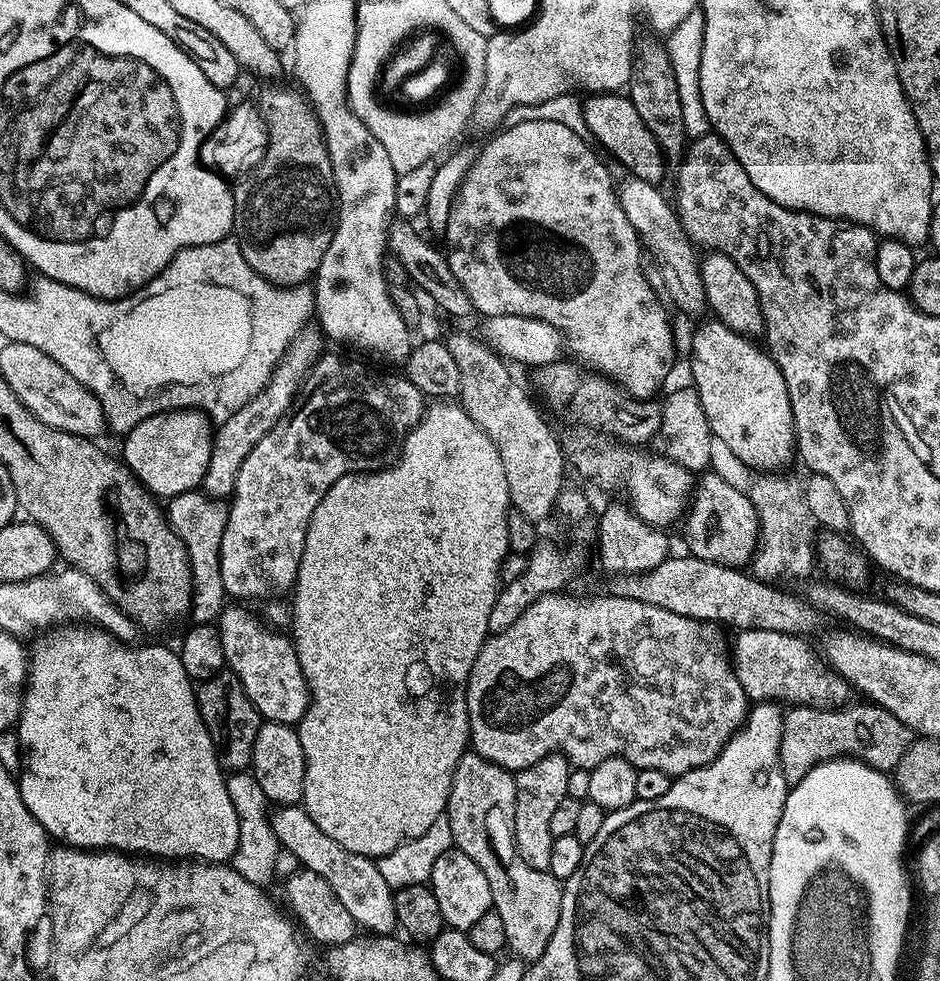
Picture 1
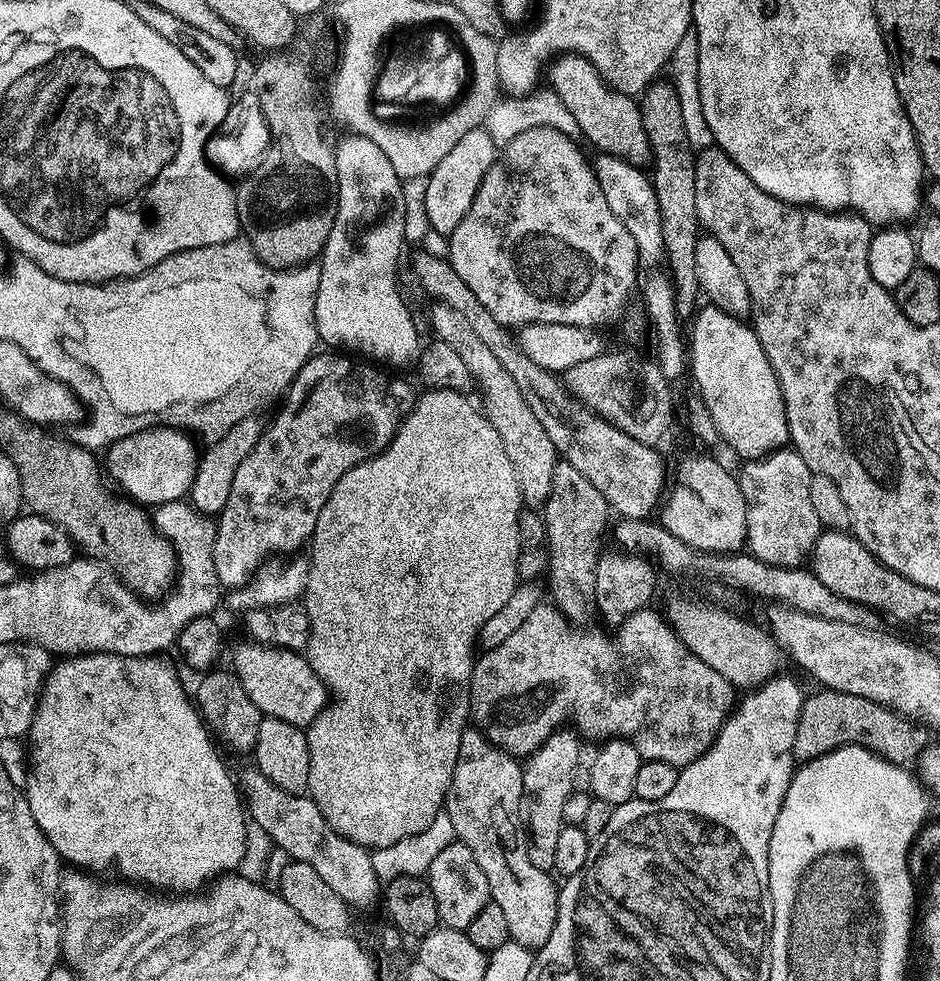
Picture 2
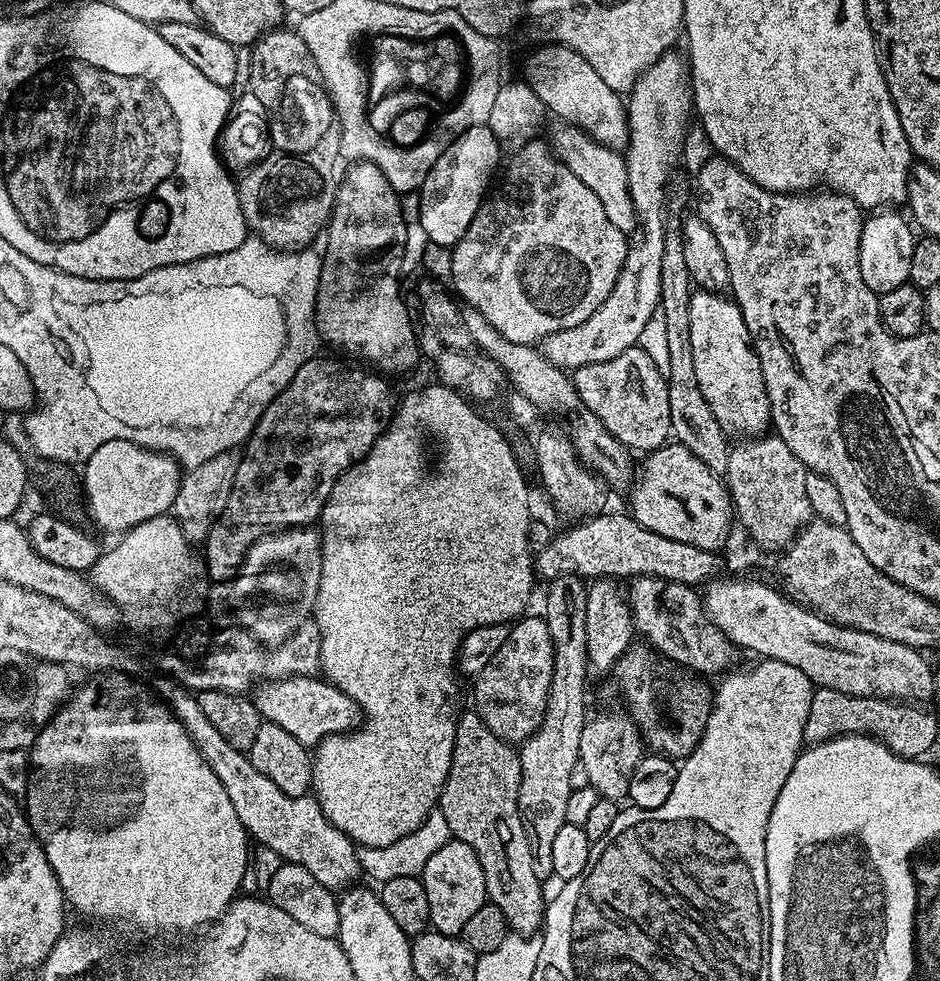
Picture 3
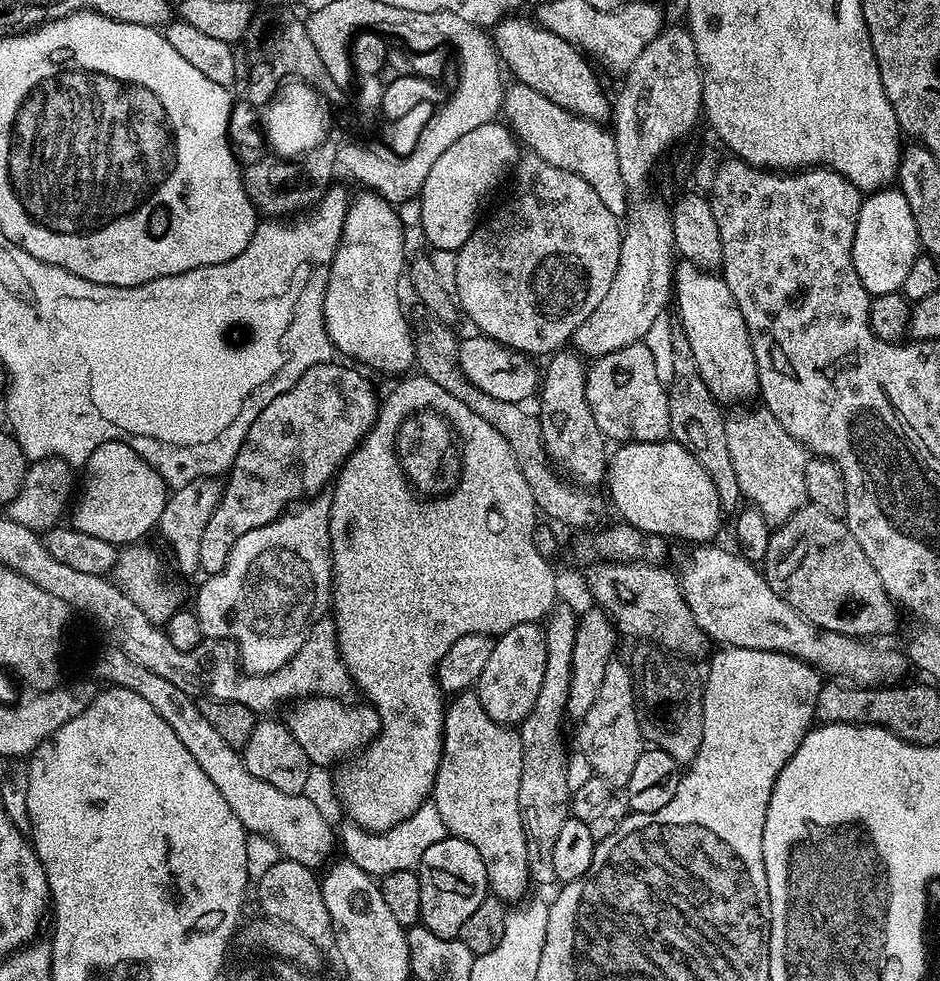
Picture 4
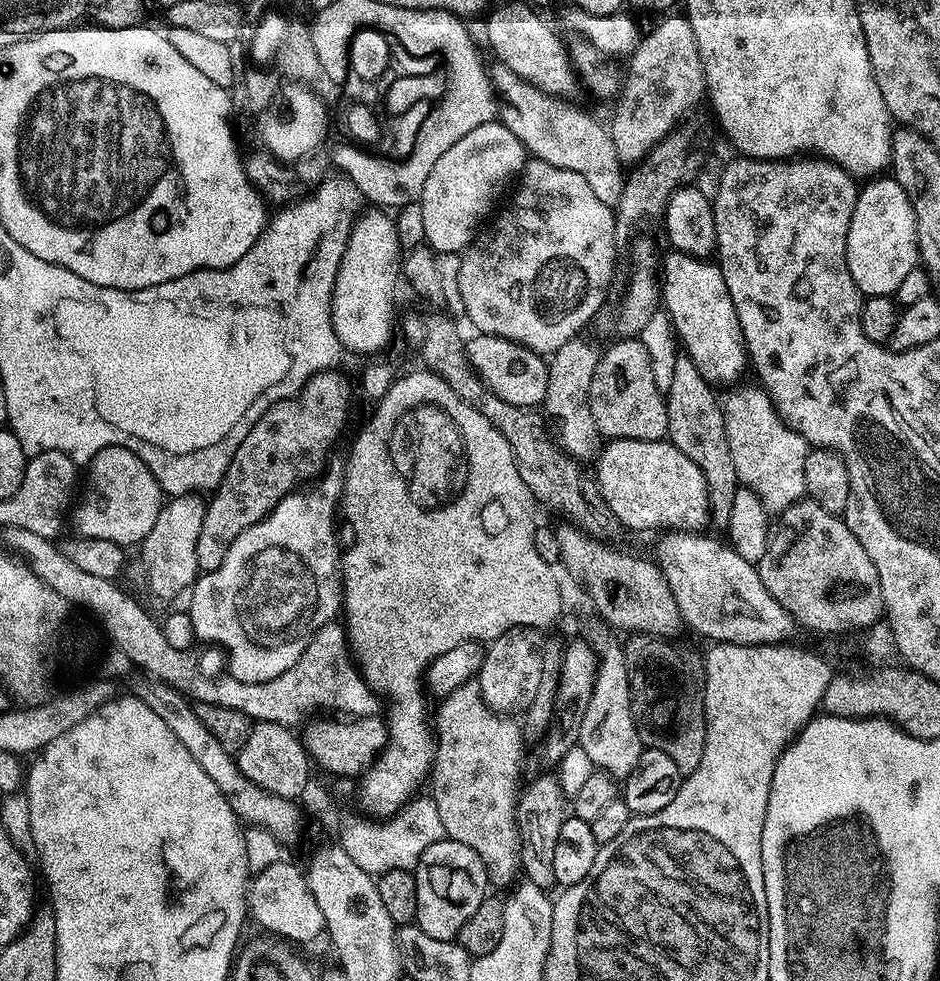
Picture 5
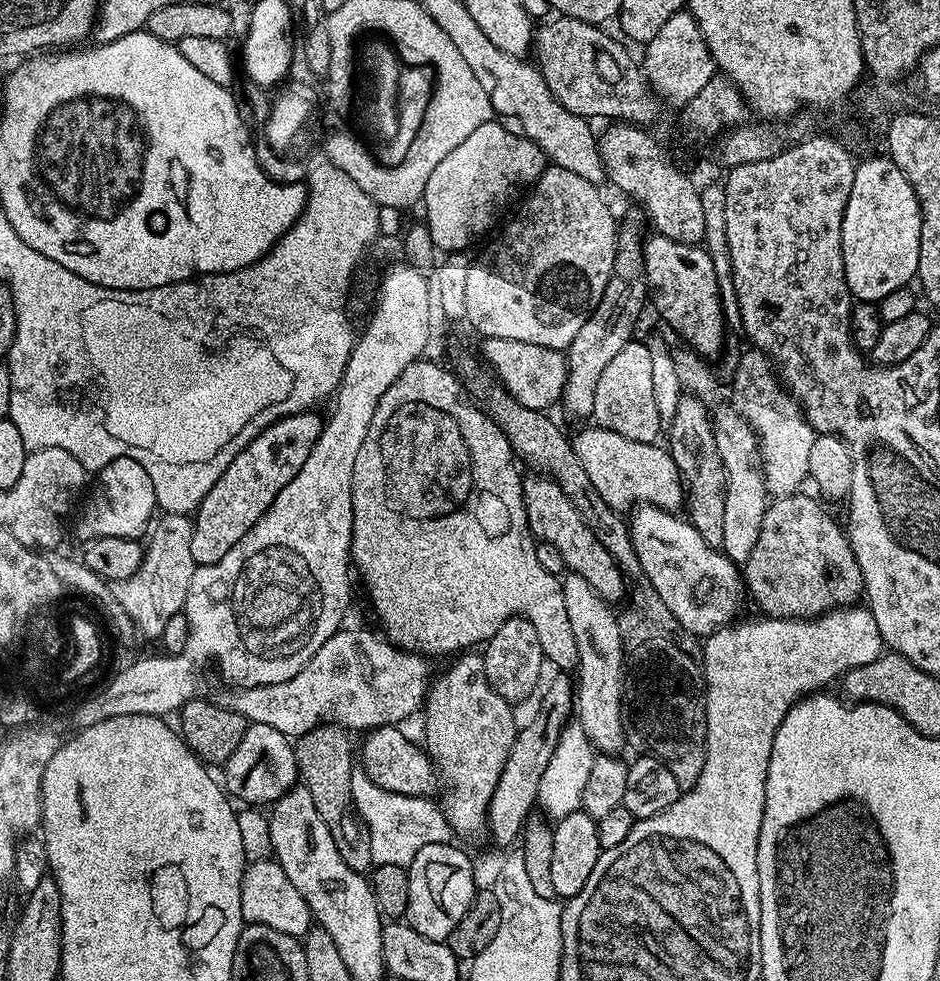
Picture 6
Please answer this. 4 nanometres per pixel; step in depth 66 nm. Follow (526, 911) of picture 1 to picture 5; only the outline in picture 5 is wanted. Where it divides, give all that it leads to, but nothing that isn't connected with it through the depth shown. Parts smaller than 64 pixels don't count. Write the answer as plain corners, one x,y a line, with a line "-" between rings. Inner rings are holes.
473,678
464,684
458,686
456,690
443,697
439,701
440,709
434,712
434,755
432,758
432,770
430,773
430,784
432,780
432,793
430,799
433,806
438,810
438,818
442,818
442,826
447,839
454,842
462,842
462,846
470,846
478,858
482,858
484,868
488,872
488,879
493,885
507,889
513,883
512,878
517,876
520,868
520,832
516,829
516,803
518,798
518,789
516,782
520,774
520,759
524,756
524,736
520,733
520,728
515,724
511,715
503,712
495,712
491,706
482,698
479,679

